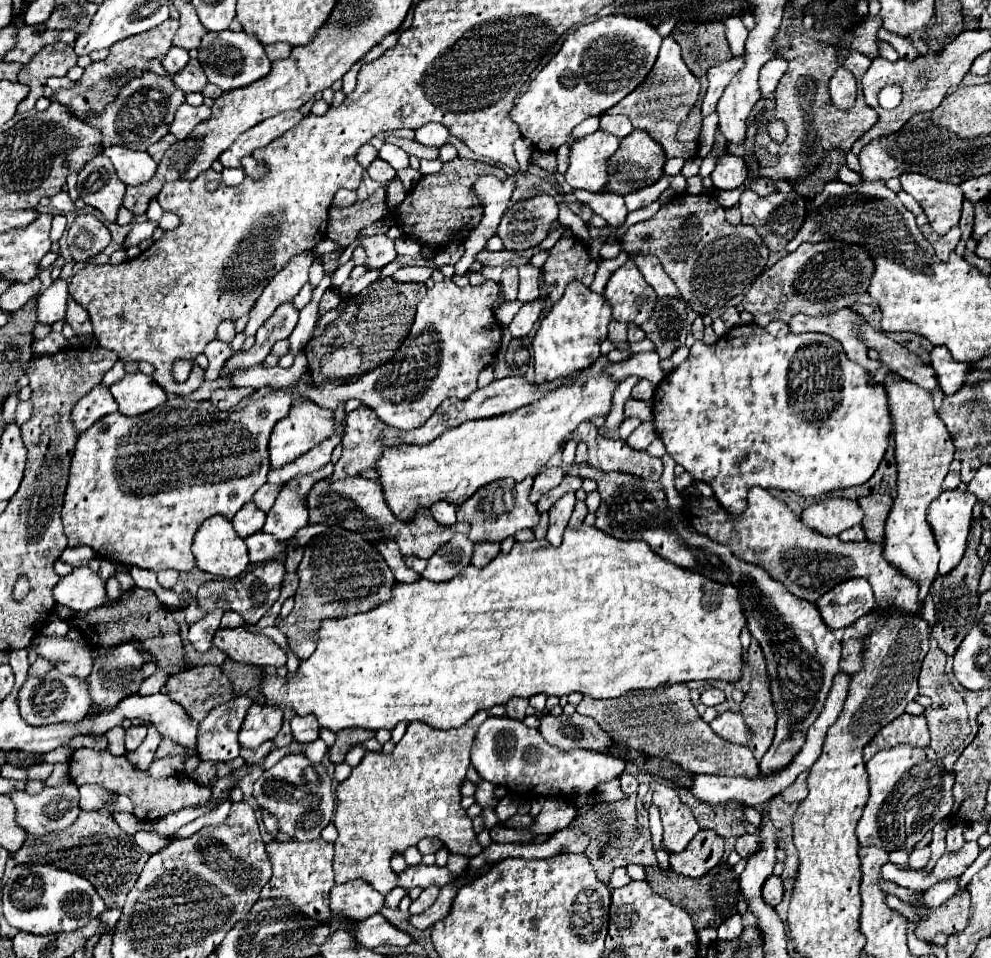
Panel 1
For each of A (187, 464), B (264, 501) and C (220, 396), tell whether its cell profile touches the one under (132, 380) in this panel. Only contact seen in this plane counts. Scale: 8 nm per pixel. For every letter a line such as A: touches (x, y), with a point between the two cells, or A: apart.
A: touches (143, 412)
B: apart
C: apart

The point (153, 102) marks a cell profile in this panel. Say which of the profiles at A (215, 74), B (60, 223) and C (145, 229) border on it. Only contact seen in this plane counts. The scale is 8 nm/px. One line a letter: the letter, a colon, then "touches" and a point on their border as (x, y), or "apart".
A: apart
B: apart
C: apart

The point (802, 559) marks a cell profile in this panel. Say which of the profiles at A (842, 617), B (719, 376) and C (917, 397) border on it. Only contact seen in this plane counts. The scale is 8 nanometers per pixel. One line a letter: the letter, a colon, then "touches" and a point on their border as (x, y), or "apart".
A: touches (847, 580)
B: touches (747, 497)
C: touches (904, 573)

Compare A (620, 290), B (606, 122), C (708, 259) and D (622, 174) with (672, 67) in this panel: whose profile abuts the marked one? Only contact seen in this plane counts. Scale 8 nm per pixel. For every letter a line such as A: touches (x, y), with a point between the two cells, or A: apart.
A: apart
B: touches (623, 115)
C: apart
D: touches (653, 139)

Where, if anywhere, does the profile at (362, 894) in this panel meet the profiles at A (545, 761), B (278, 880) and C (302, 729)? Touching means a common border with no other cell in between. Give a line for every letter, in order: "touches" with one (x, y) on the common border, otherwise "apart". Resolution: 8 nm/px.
A: apart
B: touches (329, 904)
C: apart

